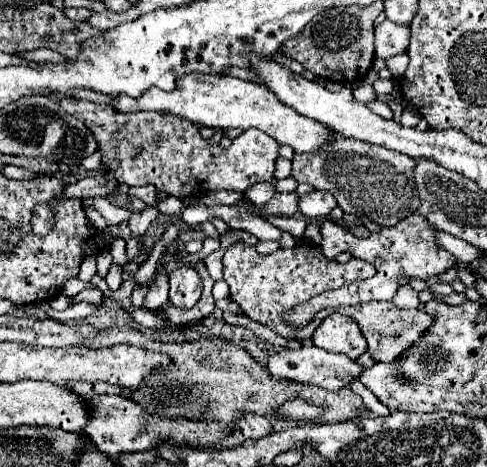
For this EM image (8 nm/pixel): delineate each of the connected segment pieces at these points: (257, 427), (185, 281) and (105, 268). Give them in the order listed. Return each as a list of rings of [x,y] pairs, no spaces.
[[[242,411],[238,413],[238,429],[246,439],[260,439],[266,437],[272,431],[272,425],[266,417],[252,413],[252,411]]]
[[[178,269],[170,277],[170,301],[180,309],[192,309],[202,293],[202,281],[194,269]]]
[[[102,251],[97,257],[97,273],[105,277],[112,265],[112,256],[108,251]]]

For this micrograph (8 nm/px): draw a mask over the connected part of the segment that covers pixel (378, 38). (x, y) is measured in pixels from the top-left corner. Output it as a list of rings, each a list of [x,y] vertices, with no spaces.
[[[384,21],[374,29],[374,49],[378,59],[390,59],[408,49],[410,33],[406,25],[396,25],[392,21]]]

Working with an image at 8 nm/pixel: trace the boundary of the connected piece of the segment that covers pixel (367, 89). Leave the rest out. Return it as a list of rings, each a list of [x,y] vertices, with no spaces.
[[[362,83],[362,85],[358,85],[358,87],[354,87],[354,89],[352,89],[352,97],[354,97],[354,101],[358,101],[358,103],[366,105],[366,103],[370,103],[370,101],[374,101],[374,99],[376,99],[376,93],[374,93],[372,85]]]

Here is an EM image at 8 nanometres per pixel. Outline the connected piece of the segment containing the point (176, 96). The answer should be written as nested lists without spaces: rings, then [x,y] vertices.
[[[188,73],[176,81],[176,87],[172,91],[160,91],[156,87],[148,89],[142,97],[130,99],[128,95],[116,95],[112,97],[112,107],[120,113],[136,113],[136,111],[160,111],[170,113],[180,119],[186,119],[190,123],[212,127],[212,129],[260,129],[274,137],[278,143],[290,145],[296,153],[316,153],[324,141],[330,137],[330,129],[326,125],[320,125],[318,121],[312,121],[308,117],[302,117],[294,109],[288,109],[286,105],[280,105],[264,85],[254,81],[242,81],[236,77],[224,77],[224,75],[204,75],[204,73]]]

